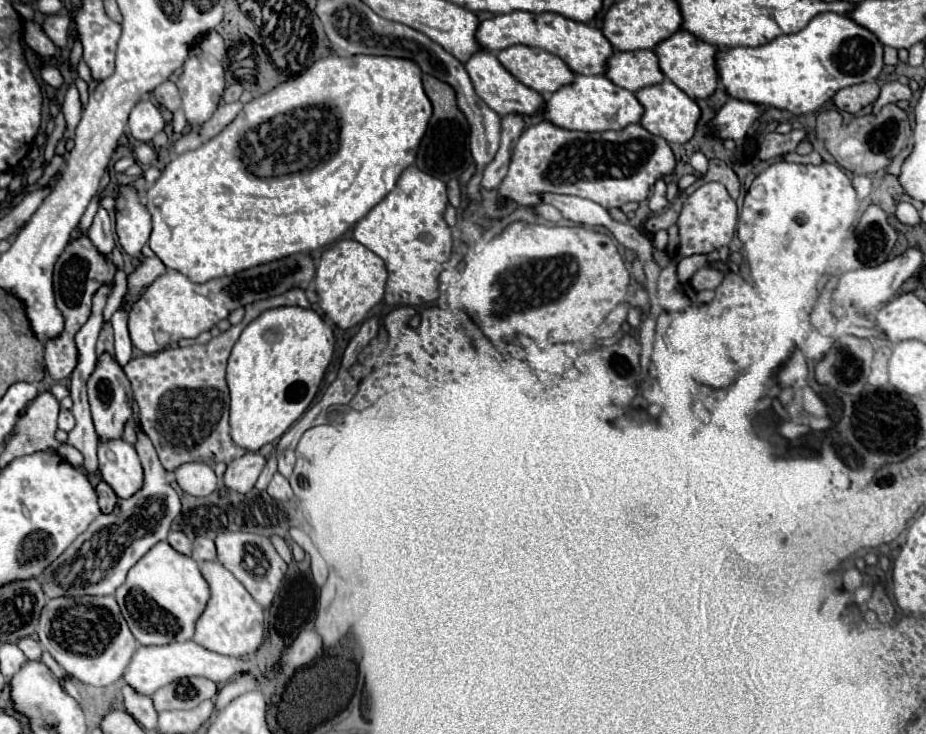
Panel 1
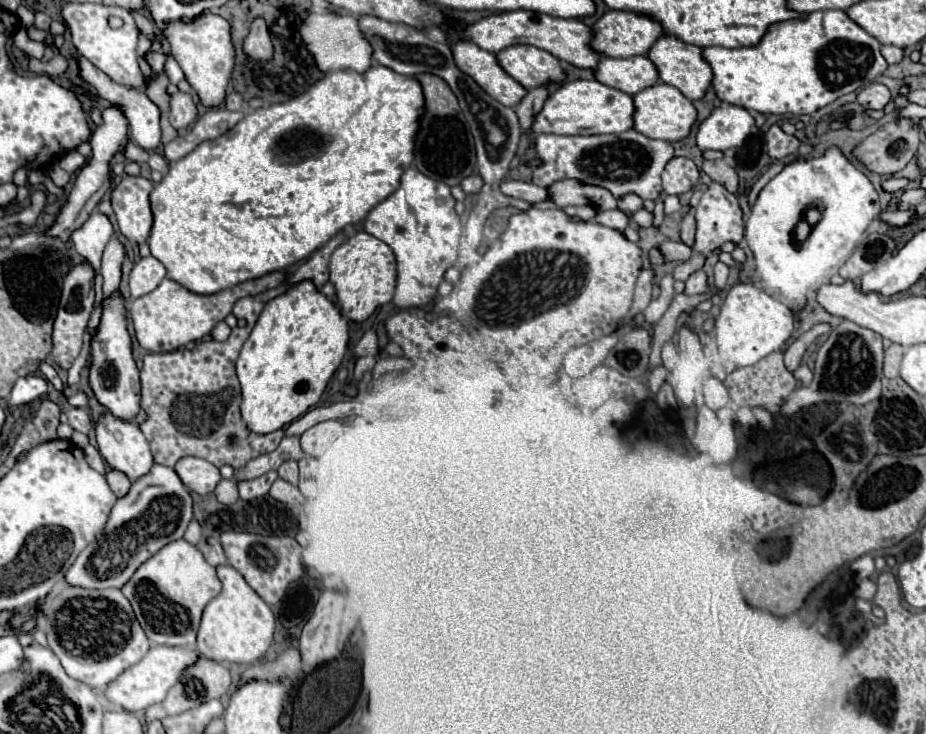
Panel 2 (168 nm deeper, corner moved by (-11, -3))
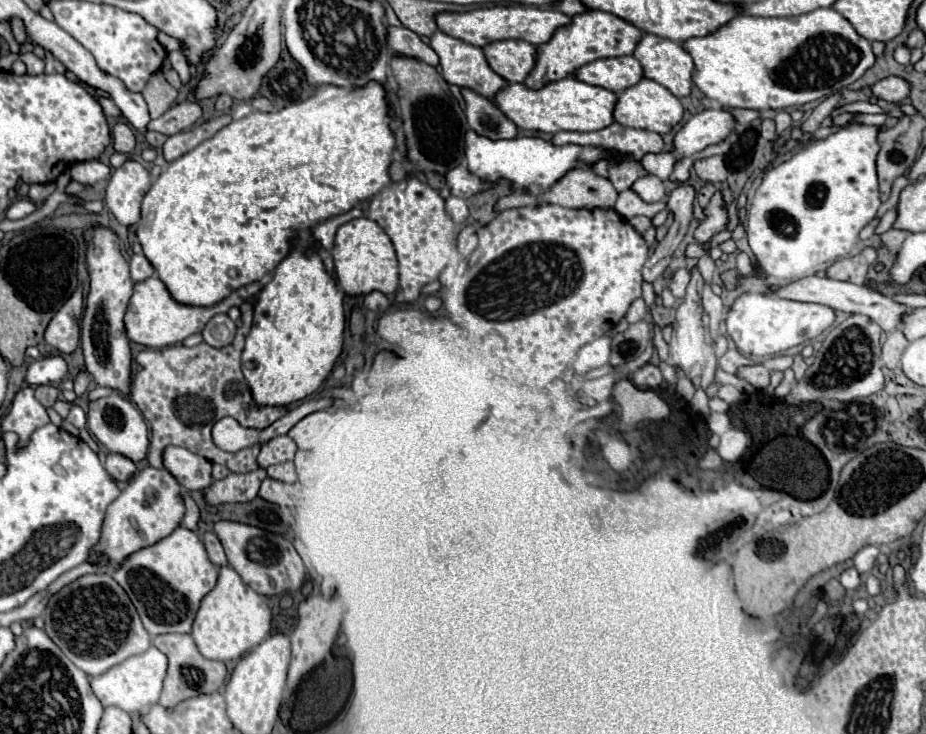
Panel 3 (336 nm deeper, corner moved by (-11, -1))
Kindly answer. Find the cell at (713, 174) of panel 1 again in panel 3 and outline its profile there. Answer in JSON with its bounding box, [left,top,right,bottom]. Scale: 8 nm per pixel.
[694,156,728,182]

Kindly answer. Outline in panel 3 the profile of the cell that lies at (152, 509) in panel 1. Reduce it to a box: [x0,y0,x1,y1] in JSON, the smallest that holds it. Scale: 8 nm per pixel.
[90,466,184,568]

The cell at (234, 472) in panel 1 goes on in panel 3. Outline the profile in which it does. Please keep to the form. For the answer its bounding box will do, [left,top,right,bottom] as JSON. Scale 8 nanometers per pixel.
[258,436,296,468]

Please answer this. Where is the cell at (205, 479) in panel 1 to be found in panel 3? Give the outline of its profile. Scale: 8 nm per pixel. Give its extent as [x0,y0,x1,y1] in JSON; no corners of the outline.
[162,446,212,490]

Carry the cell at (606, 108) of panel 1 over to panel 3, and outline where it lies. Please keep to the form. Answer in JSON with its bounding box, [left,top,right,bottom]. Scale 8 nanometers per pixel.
[490,76,616,134]

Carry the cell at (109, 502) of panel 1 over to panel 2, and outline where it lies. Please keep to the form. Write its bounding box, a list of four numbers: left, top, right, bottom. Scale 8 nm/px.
[106,470,130,498]

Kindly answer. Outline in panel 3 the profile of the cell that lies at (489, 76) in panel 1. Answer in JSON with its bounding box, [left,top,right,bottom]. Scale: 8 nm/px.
[430,32,506,96]

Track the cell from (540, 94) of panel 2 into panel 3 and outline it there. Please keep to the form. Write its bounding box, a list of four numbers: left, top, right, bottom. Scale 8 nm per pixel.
[524,10,642,88]

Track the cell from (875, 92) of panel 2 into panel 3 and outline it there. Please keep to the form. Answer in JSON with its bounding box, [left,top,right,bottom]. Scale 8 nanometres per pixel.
[872,76,910,102]

